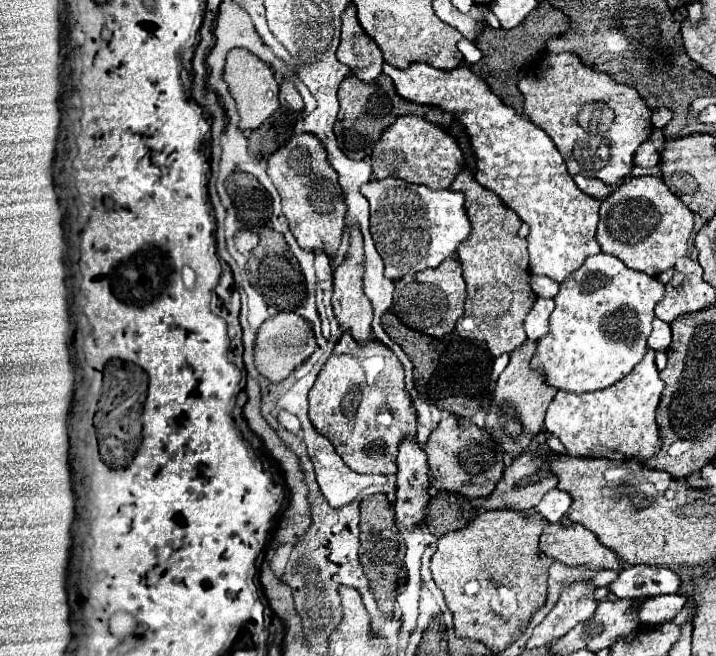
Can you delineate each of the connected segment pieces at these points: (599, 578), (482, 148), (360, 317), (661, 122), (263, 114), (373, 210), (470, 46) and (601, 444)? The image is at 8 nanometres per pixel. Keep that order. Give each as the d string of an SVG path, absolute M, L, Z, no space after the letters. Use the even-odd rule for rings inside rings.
M598 571L598 575L594 577L594 583L598 585L598 587L606 587L606 585L610 585L616 577L620 575L620 571Z
M384 63L384 73L392 77L396 91L404 99L420 103L420 105L440 105L444 111L454 113L458 117L458 121L466 125L470 139L472 139L474 153L476 153L476 161L478 161L476 181L480 185L492 189L494 193L498 193L500 199L508 207L512 207L524 223L530 225L530 233L528 233L526 241L528 241L532 273L546 275L546 277L562 283L572 271L582 267L586 257L600 251L600 245L596 241L596 225L598 225L598 209L600 209L602 201L578 191L554 141L540 127L536 127L532 121L528 121L528 117L520 117L520 115L516 115L516 111L512 107L504 105L490 91L486 81L480 79L470 67L460 65L454 71L440 71L426 63L412 63L404 71L404 69L396 69L396 67Z
M360 225L348 227L350 233L350 247L346 253L346 259L342 265L336 267L334 271L334 295L332 295L332 305L336 319L340 321L340 327L344 331L350 331L356 341L366 341L372 337L370 333L370 323L372 323L372 303L362 291L362 275L364 275L364 239Z
M666 107L654 109L654 113L652 113L652 125L654 125L654 127L664 129L664 127L668 125L668 121L670 121L670 119L672 119L672 111L670 111L670 109L666 109Z
M234 49L234 51L228 53L224 79L226 79L226 83L230 87L230 93L236 101L236 105L238 105L238 113L242 117L242 121L240 121L242 131L258 129L270 115L274 115L280 109L278 83L274 79L272 69L264 61L260 61L256 55L252 55L250 51Z
M402 179L370 181L360 187L370 201L370 231L378 253L384 259L384 275L398 281L406 273L438 267L458 251L458 245L472 233L470 217L464 207L462 191L430 191L426 185L410 185Z
M460 39L460 41L458 41L458 51L464 55L464 61L466 61L468 65L474 65L474 63L478 63L478 61L482 59L480 49L478 49L474 43L470 43L468 39Z
M648 349L642 363L638 363L638 367L634 367L634 371L630 371L630 375L626 375L626 379L620 379L618 383L614 383L614 387L602 389L602 391L592 391L586 395L558 391L556 399L548 407L544 427L562 441L568 455L626 461L626 459L648 459L658 453L660 439L658 439L658 425L656 425L654 413L656 413L656 407L660 401L660 393L664 389L664 381L658 377L654 353L656 351Z

